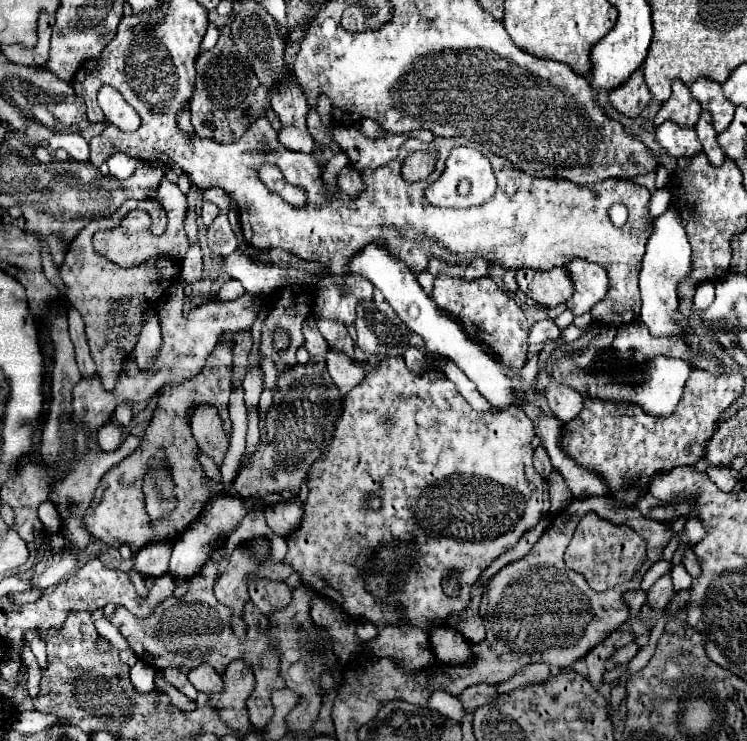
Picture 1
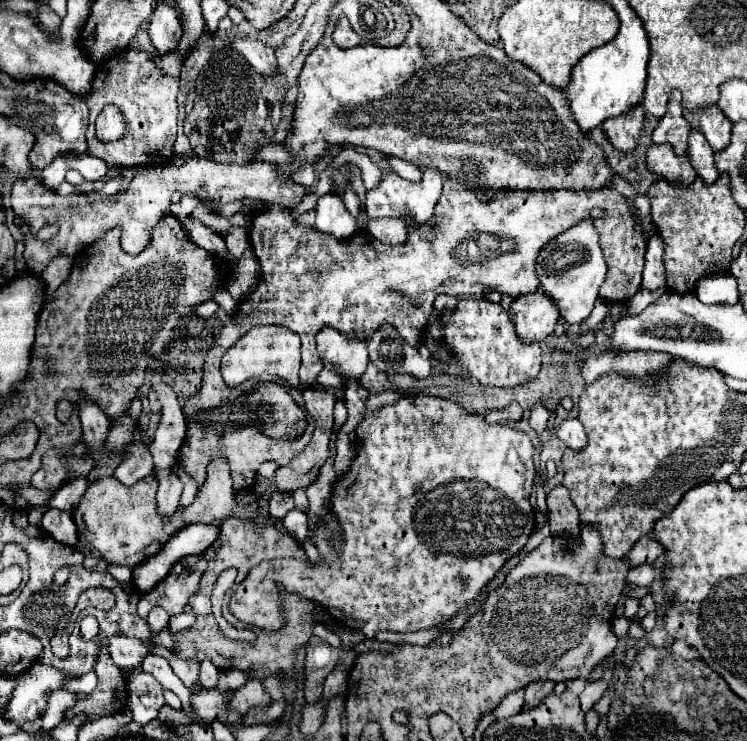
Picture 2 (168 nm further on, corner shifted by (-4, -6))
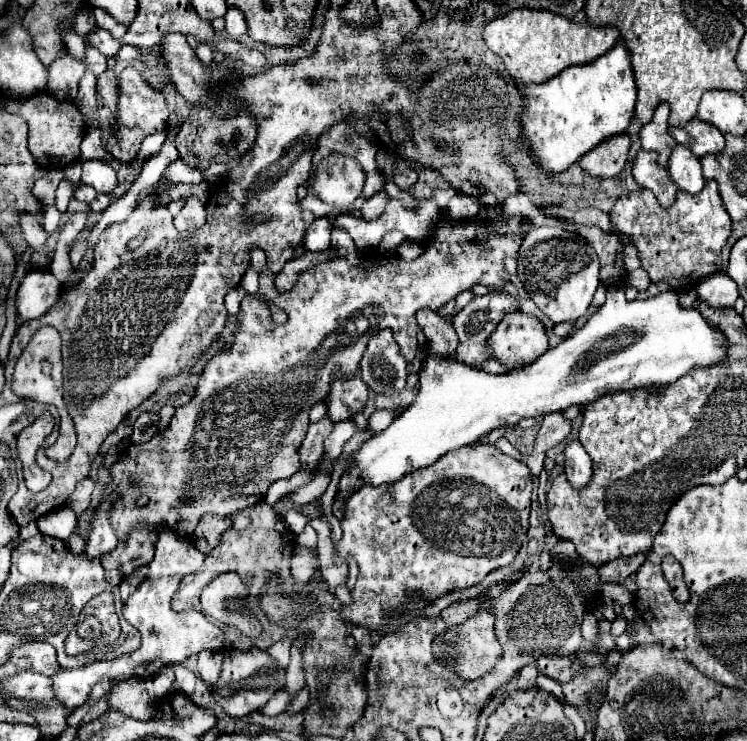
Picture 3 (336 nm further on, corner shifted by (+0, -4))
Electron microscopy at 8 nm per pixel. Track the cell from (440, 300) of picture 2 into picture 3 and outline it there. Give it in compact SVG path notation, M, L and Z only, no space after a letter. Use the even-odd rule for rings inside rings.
M423 308L417 312L417 322L423 328L433 356L451 356L457 348L457 334L451 316L441 316L437 310Z

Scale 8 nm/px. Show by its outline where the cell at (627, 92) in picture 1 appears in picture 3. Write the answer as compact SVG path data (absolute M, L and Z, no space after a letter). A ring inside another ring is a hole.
M623 132L623 134L617 134L617 138L603 140L601 146L597 144L581 158L579 164L591 176L611 178L623 170L629 156L629 148L631 148L631 140L627 132Z

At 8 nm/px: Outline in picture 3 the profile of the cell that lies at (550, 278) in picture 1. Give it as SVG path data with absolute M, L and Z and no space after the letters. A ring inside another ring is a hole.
M509 312L489 338L493 356L513 366L525 366L539 358L547 348L547 328L545 324L525 312Z

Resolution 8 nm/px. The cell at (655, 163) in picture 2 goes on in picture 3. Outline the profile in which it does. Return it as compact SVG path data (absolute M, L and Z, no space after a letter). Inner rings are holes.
M639 150L639 154L633 160L633 176L639 182L639 186L649 188L661 206L671 206L675 202L677 186L671 180L667 168L657 164L657 152L653 150Z

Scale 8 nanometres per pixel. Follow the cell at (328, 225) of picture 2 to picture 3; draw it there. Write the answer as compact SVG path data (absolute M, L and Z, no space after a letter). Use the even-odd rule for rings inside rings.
M329 216L317 218L305 234L305 248L311 250L311 252L321 252L321 250L329 248L329 244L331 244L331 226L333 226L333 222L331 222Z

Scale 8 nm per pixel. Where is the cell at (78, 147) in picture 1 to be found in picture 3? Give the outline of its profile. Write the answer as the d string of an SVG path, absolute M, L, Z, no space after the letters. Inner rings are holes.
M101 160L83 162L83 184L93 186L97 192L111 192L117 186L117 174Z

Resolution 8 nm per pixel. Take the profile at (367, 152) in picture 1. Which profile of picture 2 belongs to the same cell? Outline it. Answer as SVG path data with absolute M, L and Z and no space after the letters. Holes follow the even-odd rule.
M421 168L421 172L423 172L423 182L419 182L419 184L403 180L397 172L383 174L381 184L375 190L367 192L365 208L367 208L369 220L399 218L405 224L409 224L409 222L415 222L415 224L429 222L431 216L433 216L435 204L441 196L441 174L437 170L431 170L431 168Z

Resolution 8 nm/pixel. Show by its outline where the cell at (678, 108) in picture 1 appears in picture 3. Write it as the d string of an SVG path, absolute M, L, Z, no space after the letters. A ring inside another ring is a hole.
M661 102L655 110L655 116L649 124L645 124L641 128L641 146L643 150L655 150L659 154L661 166L667 166L669 162L669 154L673 150L673 146L677 144L673 140L673 136L669 134L669 106L665 102Z

